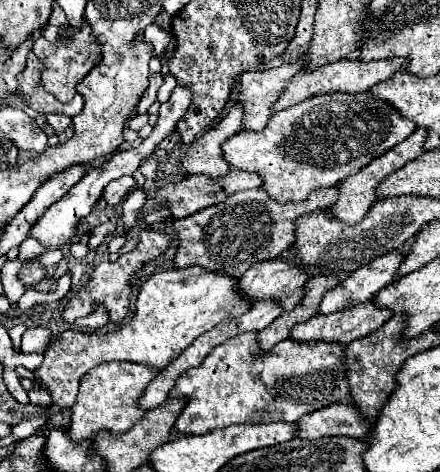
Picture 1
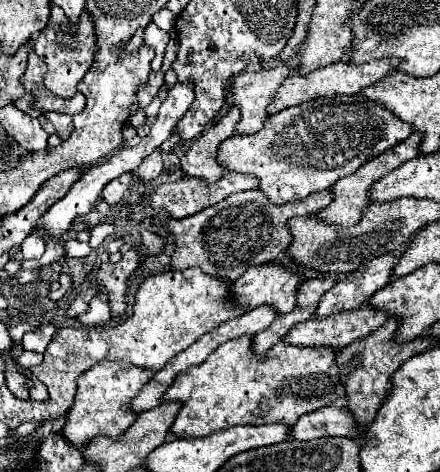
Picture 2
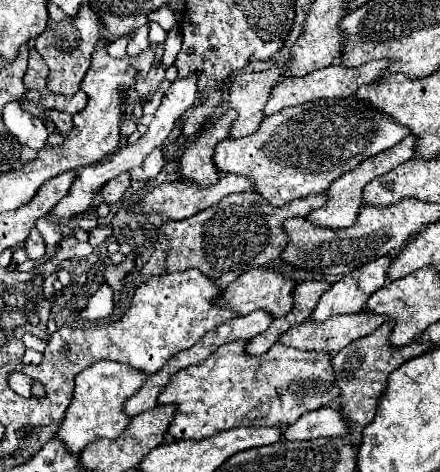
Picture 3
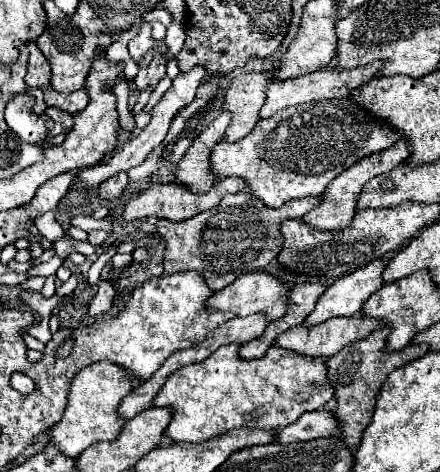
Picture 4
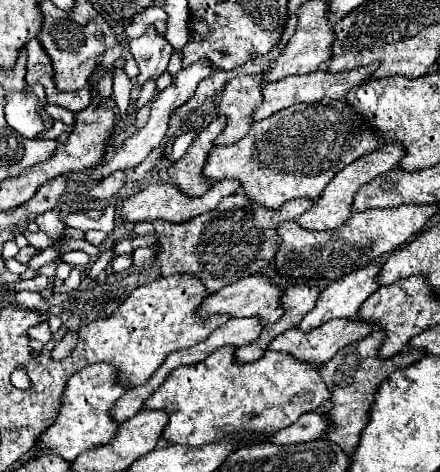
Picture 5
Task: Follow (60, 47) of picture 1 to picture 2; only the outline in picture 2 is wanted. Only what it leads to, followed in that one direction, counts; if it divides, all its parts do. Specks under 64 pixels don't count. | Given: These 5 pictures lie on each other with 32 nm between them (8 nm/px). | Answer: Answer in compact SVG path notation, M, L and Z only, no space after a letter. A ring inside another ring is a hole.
M52 4L52 12L50 12L50 20L46 24L46 30L40 32L40 38L36 38L34 42L34 52L44 60L44 64L48 66L48 72L44 74L44 86L68 100L72 98L78 90L78 82L84 78L84 74L90 70L92 62L94 62L94 54L98 52L98 46L96 46L96 34L94 34L94 28L92 28L92 20L88 20L88 12L82 12L82 18L80 22L76 24L76 28L72 28L68 24L68 18L64 16L64 12Z

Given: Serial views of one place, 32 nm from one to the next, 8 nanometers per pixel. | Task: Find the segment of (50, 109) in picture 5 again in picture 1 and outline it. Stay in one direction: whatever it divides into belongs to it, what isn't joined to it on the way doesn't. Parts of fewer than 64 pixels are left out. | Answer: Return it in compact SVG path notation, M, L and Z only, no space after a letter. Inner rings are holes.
M52 114L52 116L46 116L46 122L54 128L54 134L58 136L60 144L64 144L74 134L74 126L72 126L72 118L70 116Z

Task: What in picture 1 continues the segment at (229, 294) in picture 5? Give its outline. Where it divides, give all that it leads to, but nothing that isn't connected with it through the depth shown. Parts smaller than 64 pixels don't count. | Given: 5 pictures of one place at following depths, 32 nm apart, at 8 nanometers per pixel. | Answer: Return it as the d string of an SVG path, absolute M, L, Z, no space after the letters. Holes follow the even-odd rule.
M272 258L252 264L238 280L238 288L252 304L274 298L284 310L292 310L304 296L304 284L308 280L310 276L302 268L290 266L284 258Z

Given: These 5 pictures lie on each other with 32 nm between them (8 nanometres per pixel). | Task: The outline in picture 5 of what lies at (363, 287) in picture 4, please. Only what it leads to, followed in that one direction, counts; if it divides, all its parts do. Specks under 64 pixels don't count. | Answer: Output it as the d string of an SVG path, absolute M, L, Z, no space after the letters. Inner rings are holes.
M368 264L352 274L342 276L340 280L332 282L316 300L312 312L304 316L298 324L300 330L312 330L332 318L352 318L360 310L360 306L380 288L378 274L380 264Z

